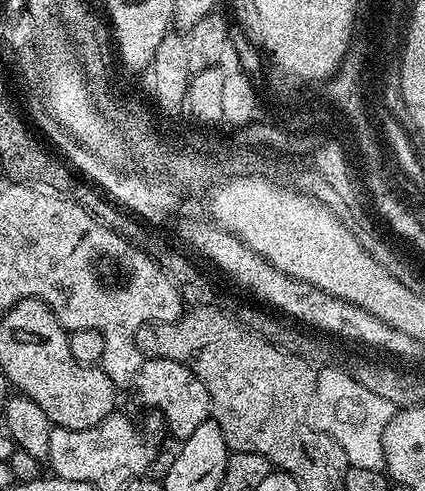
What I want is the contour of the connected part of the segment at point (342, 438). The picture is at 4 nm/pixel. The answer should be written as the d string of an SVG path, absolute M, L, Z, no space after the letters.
M322 367L317 370L316 391L312 406L312 421L321 433L326 433L338 441L350 465L367 465L382 469L384 459L384 427L394 418L394 405L388 399L380 399L373 391L368 391L350 373L343 369Z

